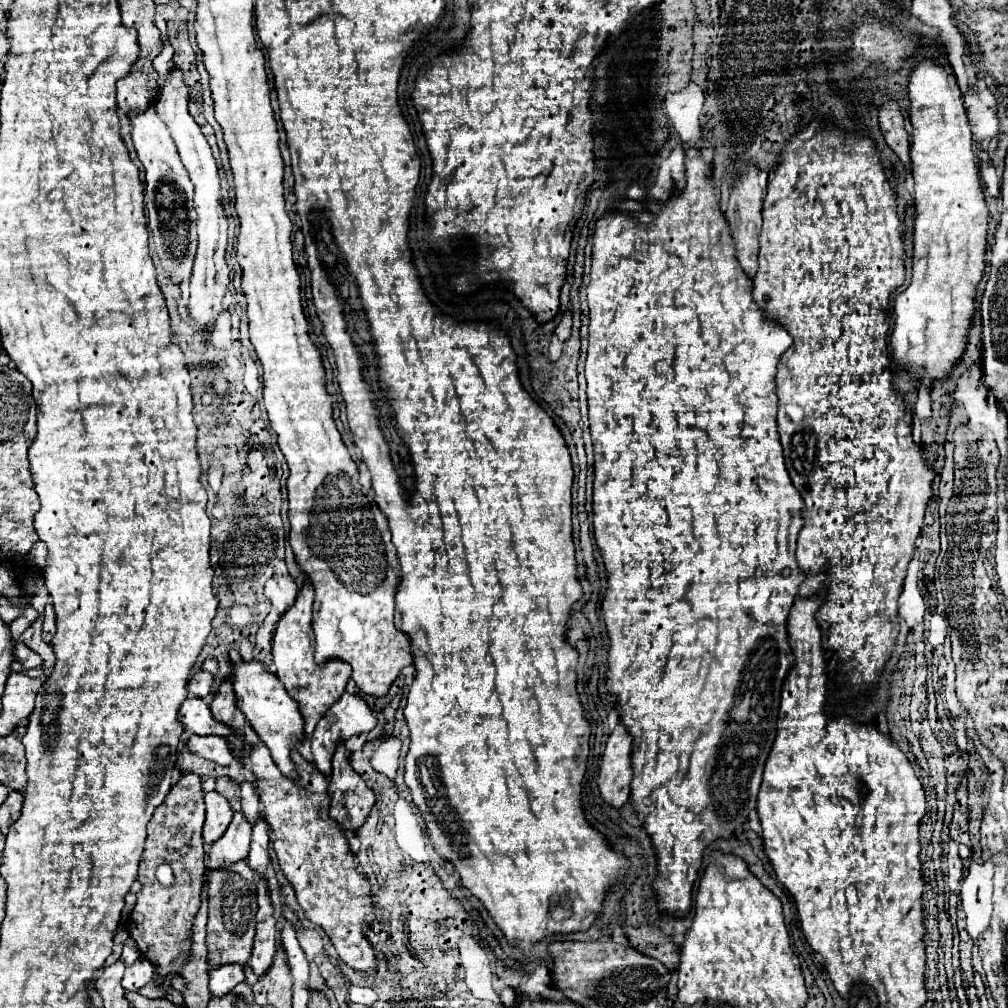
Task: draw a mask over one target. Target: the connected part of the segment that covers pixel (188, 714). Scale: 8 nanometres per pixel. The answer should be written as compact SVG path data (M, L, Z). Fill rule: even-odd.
M194 696L186 698L182 702L182 706L180 706L178 720L192 734L198 734L198 736L208 736L208 734L224 737L231 736L232 742L236 740L236 735L232 734L231 730L226 730L226 726L218 726L218 722L214 722L214 718L210 714L210 708L200 698L194 698Z

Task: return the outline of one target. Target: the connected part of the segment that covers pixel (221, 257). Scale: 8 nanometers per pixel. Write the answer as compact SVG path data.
M172 68L166 84L162 88L162 98L158 102L158 114L164 118L168 124L172 138L178 146L178 154L182 158L182 164L186 166L190 180L194 182L196 194L194 194L194 210L198 212L198 252L192 268L192 280L190 280L190 300L188 300L188 310L190 316L200 324L212 324L220 310L222 310L222 298L228 290L228 266L226 266L226 230L228 230L228 220L224 214L224 208L220 204L220 176L218 176L218 166L212 156L212 150L200 132L200 126L194 122L194 118L188 112L188 94L190 88L182 80L184 72L178 68Z

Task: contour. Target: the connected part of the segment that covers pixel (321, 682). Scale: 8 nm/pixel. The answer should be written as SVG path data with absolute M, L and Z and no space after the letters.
M306 582L300 590L294 606L282 616L276 626L274 642L272 642L272 656L276 664L276 676L288 690L288 694L298 702L300 714L304 718L304 734L310 738L318 720L330 710L330 706L342 696L346 684L350 680L350 666L340 660L330 660L322 666L314 664L314 634L312 634L312 602L314 590Z

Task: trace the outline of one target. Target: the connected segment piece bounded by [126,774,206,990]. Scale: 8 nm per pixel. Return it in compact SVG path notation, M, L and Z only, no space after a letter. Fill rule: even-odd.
M186 774L186 778L180 778L178 784L170 790L164 804L154 812L154 818L148 822L148 838L138 870L142 888L136 894L138 902L126 924L142 956L156 966L158 978L164 976L164 990L170 988L170 978L178 974L180 966L188 958L192 944L192 922L200 908L200 888L206 874L202 842L204 792L200 786L202 780L194 778L194 774ZM160 864L170 864L174 870L176 882L170 888L160 886L156 880L156 868Z

